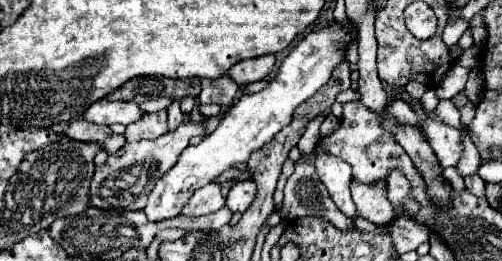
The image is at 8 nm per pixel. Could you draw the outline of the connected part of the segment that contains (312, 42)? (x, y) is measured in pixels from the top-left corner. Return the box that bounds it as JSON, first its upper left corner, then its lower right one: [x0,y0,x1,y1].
[143,21,351,221]

